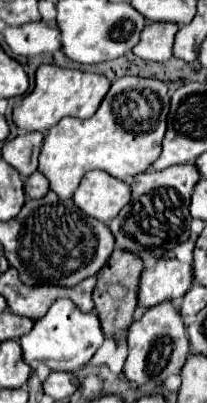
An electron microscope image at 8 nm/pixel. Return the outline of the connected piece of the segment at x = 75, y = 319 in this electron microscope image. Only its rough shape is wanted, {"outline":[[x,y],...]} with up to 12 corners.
{"outline":[[69,299],[19,339],[33,369],[79,371],[103,343],[101,321]]}

